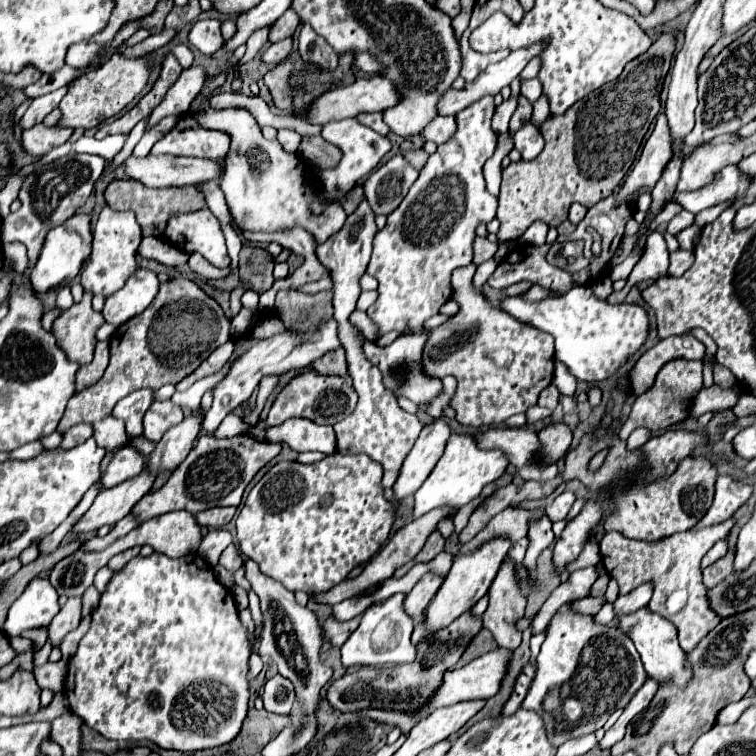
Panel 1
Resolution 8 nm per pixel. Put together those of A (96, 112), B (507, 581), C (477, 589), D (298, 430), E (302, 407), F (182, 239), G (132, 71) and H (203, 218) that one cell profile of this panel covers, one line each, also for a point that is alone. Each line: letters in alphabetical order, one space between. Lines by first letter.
A G
B
C
D
E
F H

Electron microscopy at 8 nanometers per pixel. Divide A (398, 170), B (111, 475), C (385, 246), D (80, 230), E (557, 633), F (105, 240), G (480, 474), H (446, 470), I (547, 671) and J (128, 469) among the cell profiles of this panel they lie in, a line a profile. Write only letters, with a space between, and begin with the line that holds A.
A
B J
C
D
E I
F
G H

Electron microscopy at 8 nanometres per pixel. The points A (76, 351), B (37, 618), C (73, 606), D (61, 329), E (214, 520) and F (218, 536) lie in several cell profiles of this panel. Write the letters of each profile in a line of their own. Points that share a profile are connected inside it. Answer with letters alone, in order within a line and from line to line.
A D
B
C
E
F

